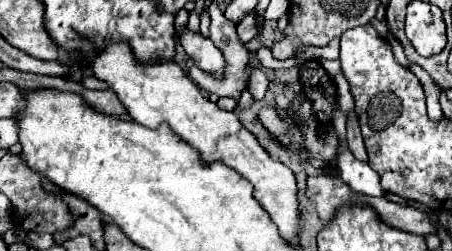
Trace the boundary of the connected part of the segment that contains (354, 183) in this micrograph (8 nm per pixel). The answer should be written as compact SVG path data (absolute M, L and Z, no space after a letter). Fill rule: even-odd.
M337 108L335 112L335 124L333 124L337 138L339 138L339 150L337 150L337 166L339 166L339 176L341 180L359 194L367 196L383 196L385 190L379 184L379 176L367 162L355 160L355 156L347 148L347 136L345 136L345 116Z

